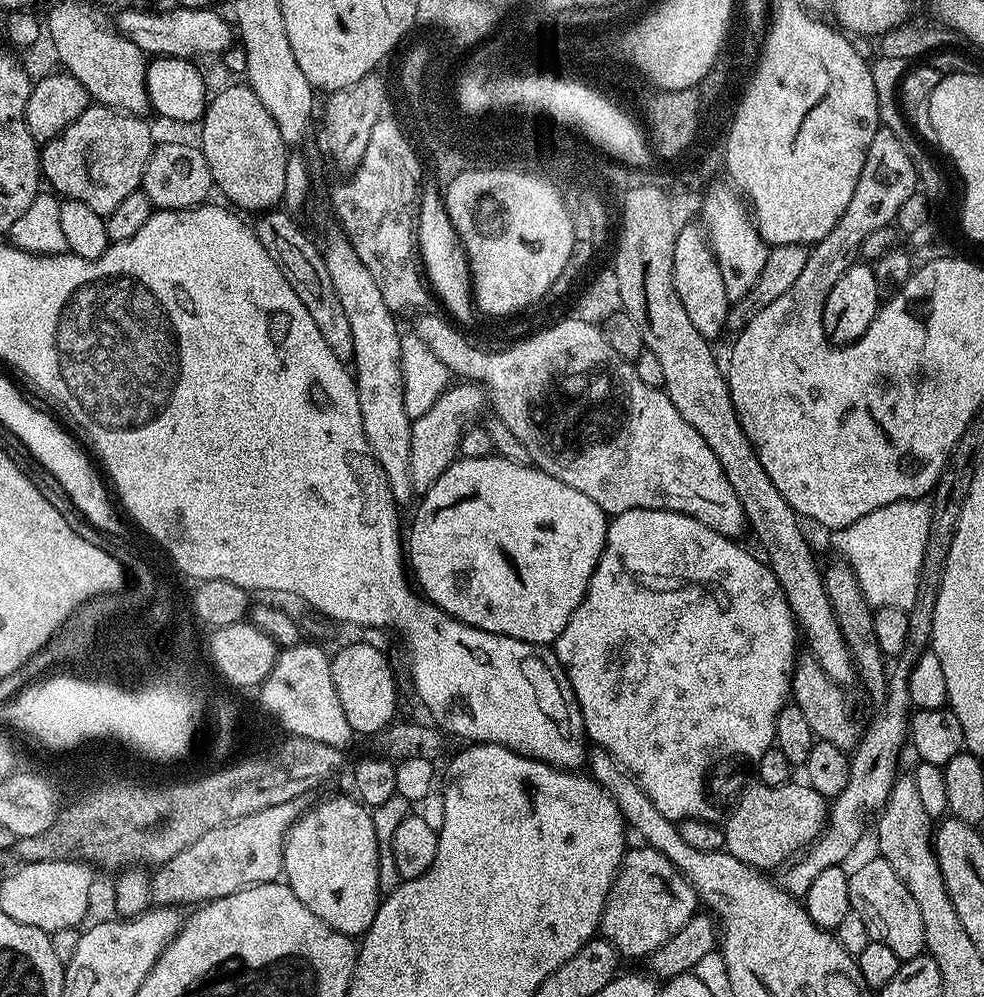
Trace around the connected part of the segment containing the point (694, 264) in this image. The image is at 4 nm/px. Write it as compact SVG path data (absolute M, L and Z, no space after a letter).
M699 223L688 224L679 229L674 242L674 286L690 322L709 342L715 341L728 328L730 301L726 294L726 282L722 282L722 272L718 270L716 255L708 244L708 234Z

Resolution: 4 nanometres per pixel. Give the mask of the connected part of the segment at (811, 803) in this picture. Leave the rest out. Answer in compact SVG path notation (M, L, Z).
M791 780L780 787L754 782L741 791L728 820L725 819L725 851L752 868L769 871L790 856L803 853L826 827L829 805L806 782Z

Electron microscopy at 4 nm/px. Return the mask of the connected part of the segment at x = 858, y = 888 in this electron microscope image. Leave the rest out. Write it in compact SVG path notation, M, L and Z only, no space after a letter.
M879 854L873 856L873 860L851 869L848 878L850 911L862 918L869 940L882 942L882 946L894 950L894 954L902 962L913 960L925 951L926 930L922 922L922 910L918 910L918 902L914 902L914 897L910 890L906 890L902 878L894 874L894 866L890 866L890 862L886 862Z

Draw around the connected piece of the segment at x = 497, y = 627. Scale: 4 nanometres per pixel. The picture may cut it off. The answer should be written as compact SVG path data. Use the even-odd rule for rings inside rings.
M495 454L482 458L456 459L437 478L434 486L430 486L430 490L419 497L419 500L415 505L416 513L412 516L412 529L406 532L406 564L419 591L423 593L428 603L438 605L442 611L450 614L455 620L466 622L478 630L518 638L522 642L531 644L555 645L562 630L566 630L566 622L570 622L574 610L578 610L588 589L590 578L602 558L609 517L598 506L598 502L594 502L594 498L586 498L582 490L574 490L574 486L566 486L566 482L558 482L558 478L546 474L531 463L510 462L505 456Z

